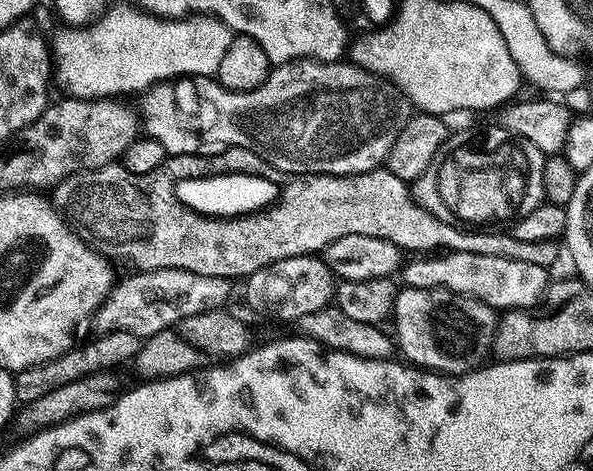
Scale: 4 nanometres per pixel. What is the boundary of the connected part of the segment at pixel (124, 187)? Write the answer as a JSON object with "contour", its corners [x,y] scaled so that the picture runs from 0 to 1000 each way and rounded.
{"contour":[[[185,350],[159,363],[135,363],[113,376],[105,389],[96,391],[86,423],[111,459],[138,473],[138,493],[170,488],[172,512],[184,524],[197,524],[207,548],[226,558],[226,569],[241,575],[309,571],[315,580],[336,580],[342,588],[376,588],[388,597],[411,594],[423,580],[484,546],[543,535],[551,520],[558,520],[558,512],[572,512],[572,503],[592,503],[592,495],[646,503],[683,537],[737,537],[745,529],[752,535],[786,533],[828,546],[862,546],[862,554],[889,554],[895,563],[909,563],[921,571],[931,569],[931,558],[949,541],[948,527],[931,507],[875,512],[875,503],[853,493],[850,499],[845,493],[850,488],[845,486],[825,486],[806,497],[798,486],[779,488],[754,478],[740,469],[740,461],[727,461],[720,444],[708,439],[696,420],[691,391],[666,376],[666,367],[653,359],[621,363],[610,372],[538,372],[538,452],[467,452],[450,459],[447,469],[435,463],[366,463],[339,456],[297,423],[295,399],[285,406],[285,393],[292,384],[278,389],[278,372],[236,372],[221,367],[202,350]]]}

